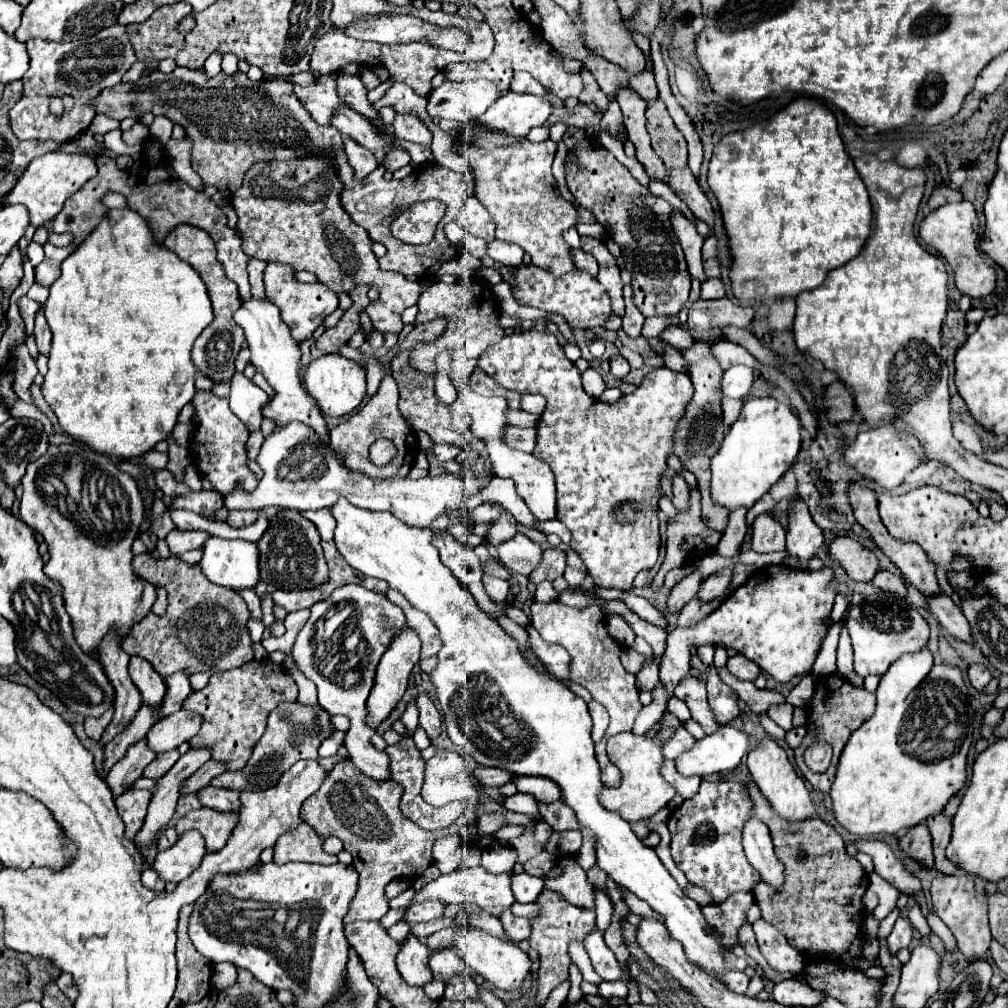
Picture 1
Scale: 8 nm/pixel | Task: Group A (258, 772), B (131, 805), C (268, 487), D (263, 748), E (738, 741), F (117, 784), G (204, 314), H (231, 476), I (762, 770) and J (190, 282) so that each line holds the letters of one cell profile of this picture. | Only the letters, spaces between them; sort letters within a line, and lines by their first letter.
A D
B
C
E
F
G J
H
I

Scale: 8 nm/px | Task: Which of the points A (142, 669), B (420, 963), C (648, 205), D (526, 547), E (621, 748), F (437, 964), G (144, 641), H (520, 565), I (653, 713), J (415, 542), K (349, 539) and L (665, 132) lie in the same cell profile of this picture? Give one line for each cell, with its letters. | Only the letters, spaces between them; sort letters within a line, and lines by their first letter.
A
B
C
D H
E
F
G
I
J K
L

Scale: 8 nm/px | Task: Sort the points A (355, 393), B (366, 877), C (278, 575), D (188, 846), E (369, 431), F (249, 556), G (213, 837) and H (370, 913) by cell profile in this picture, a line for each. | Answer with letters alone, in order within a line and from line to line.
A
B H
C
D
E
F
G

